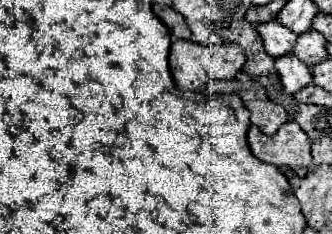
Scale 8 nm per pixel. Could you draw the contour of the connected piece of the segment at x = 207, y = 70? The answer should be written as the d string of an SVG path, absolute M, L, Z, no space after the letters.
M174 40L170 48L170 70L174 76L174 82L180 90L200 90L202 86L210 84L212 80L230 80L236 76L238 70L242 70L246 56L234 42L224 42L220 46L202 46L192 40Z

